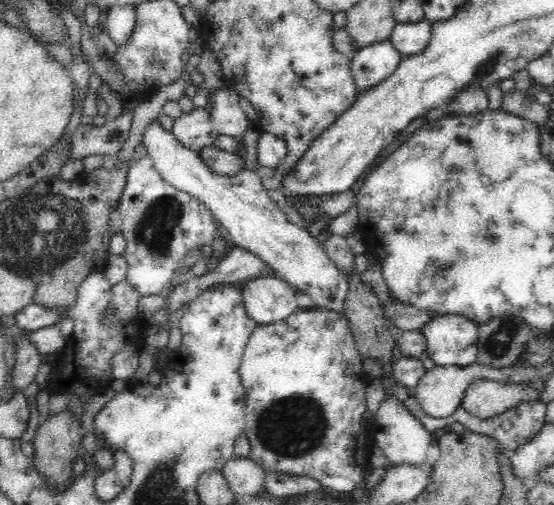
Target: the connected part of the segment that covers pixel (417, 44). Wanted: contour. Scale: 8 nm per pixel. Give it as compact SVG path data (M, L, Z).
M431 22L398 23L390 34L388 41L402 56L418 53L425 48L431 32Z

